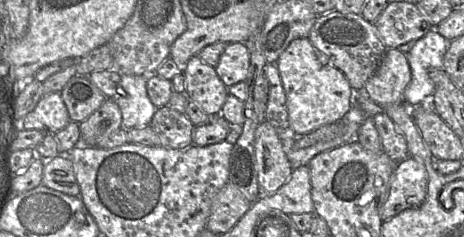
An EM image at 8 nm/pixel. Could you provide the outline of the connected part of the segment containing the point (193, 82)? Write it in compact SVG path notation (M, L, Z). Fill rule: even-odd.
M194 55L184 67L183 75L184 93L188 99L205 114L219 115L229 93L215 68L203 62L198 55Z

